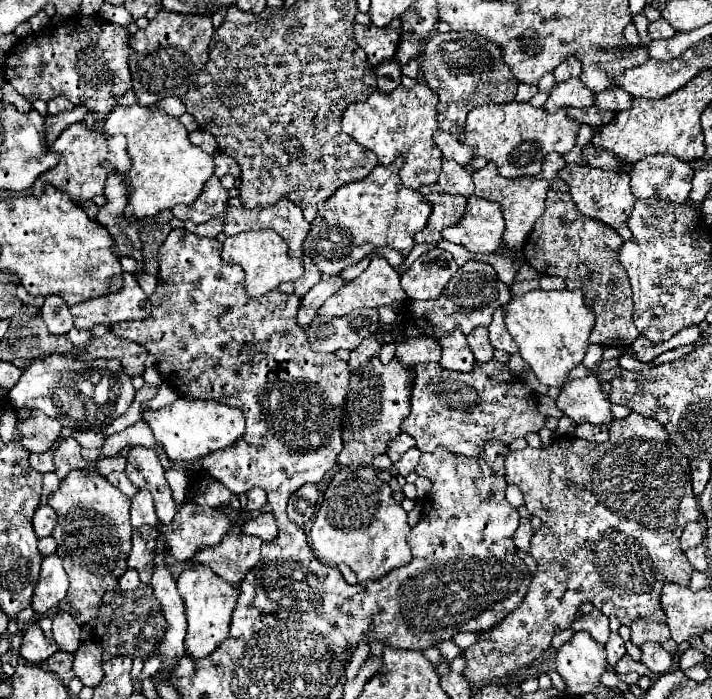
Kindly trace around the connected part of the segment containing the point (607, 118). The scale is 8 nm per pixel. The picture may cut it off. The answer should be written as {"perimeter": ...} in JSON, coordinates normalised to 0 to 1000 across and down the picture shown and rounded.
{"perimeter":[[[799,153],[796,156],[796,165],[805,170],[805,173],[813,173],[813,176],[824,176],[830,182],[844,182],[844,179],[855,179],[864,167],[864,162],[858,159],[847,159],[847,156],[838,156],[838,153],[822,153],[822,156],[805,156]]]}

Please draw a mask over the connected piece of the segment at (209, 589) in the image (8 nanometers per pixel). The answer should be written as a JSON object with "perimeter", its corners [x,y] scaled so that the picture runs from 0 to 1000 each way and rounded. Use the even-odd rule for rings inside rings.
{"perimeter":[[[268,808],[265,814],[260,814],[249,831],[249,843],[260,863],[260,880],[263,880],[260,937],[274,943],[291,940],[322,911],[322,891],[336,845],[330,845],[316,828],[302,823],[288,808]]]}

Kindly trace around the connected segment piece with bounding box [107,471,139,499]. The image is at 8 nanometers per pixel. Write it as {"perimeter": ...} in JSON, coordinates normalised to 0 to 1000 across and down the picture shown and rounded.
{"perimeter":[[[162,674],[154,677],[150,682],[153,682],[156,694],[162,694],[167,702],[173,702],[181,714],[187,714],[187,711],[192,708],[192,702],[195,702],[195,700],[181,688],[181,682],[178,682],[174,675]]]}

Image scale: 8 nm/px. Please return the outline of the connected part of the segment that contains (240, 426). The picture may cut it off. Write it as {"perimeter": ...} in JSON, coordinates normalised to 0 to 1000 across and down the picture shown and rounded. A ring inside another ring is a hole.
{"perimeter":[[[249,571],[246,577],[229,582],[229,585],[204,585],[198,597],[215,617],[218,631],[229,637],[232,648],[243,660],[271,660],[279,654],[288,654],[299,645],[316,642],[327,637],[333,628],[338,628],[344,617],[344,597],[336,585],[310,579],[305,574],[265,574],[265,571]]]}

